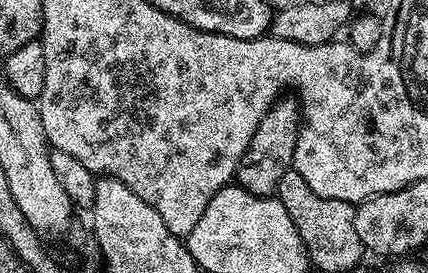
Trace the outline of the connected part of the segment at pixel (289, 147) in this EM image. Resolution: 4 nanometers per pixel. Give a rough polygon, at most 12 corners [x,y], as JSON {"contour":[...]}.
{"contour":[[298,99],[272,104],[235,168],[234,183],[275,196],[292,171]]}

